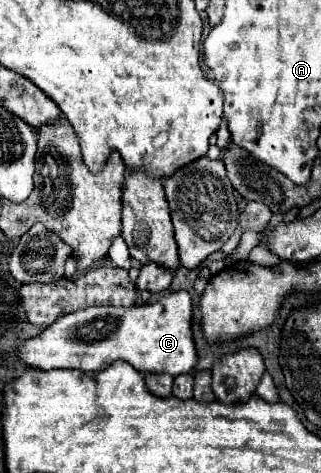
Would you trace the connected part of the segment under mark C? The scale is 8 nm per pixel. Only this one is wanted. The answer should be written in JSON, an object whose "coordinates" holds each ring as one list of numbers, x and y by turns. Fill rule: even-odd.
{"coordinates":[[179,290,153,304,131,308,83,308,59,318,35,338,21,342,17,358,39,370,77,368,83,372,101,372,115,360,125,360,141,374,189,374,197,364,191,332,191,296]]}

